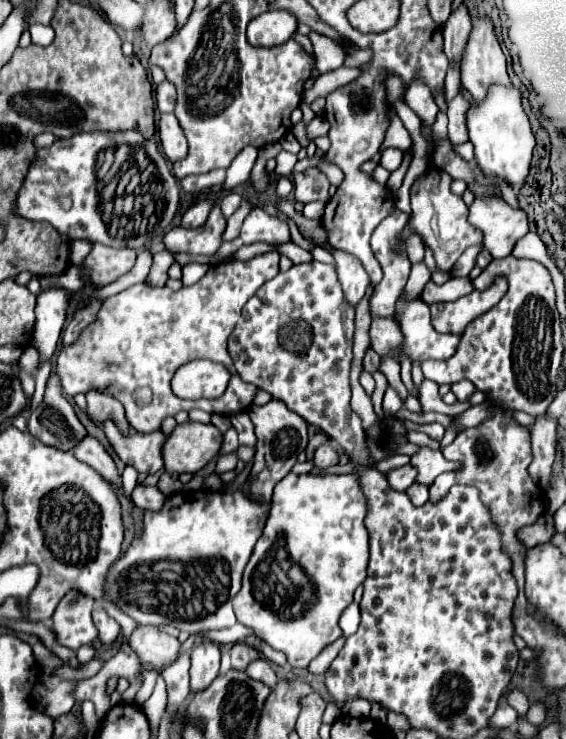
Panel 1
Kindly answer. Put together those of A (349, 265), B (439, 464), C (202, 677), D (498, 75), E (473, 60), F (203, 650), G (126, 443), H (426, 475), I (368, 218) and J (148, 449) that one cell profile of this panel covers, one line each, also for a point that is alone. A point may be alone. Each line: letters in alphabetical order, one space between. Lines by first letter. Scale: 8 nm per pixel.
A
B H
C F
D E
G J
I

